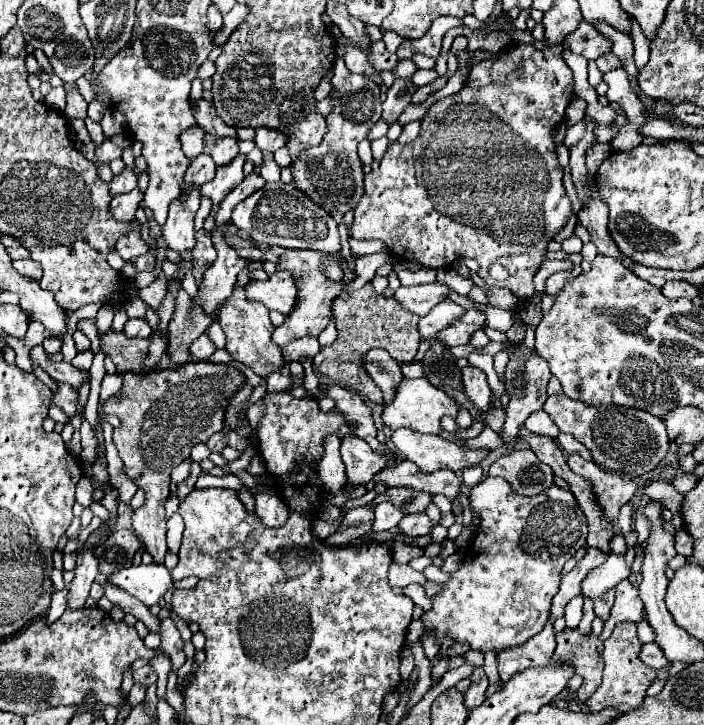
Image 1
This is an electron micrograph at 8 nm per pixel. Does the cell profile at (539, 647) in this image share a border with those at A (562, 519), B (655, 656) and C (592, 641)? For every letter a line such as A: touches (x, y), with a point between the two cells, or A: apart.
A: touches (526, 641)
B: apart
C: touches (554, 647)

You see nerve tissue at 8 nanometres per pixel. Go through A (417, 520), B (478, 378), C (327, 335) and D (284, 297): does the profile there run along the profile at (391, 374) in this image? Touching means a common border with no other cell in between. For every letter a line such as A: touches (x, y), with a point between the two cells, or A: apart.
A: apart
B: apart
C: apart
D: apart

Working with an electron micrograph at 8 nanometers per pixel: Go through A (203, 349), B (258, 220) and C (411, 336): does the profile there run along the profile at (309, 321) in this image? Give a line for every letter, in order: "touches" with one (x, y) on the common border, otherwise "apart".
A: apart
B: touches (312, 250)
C: touches (332, 302)

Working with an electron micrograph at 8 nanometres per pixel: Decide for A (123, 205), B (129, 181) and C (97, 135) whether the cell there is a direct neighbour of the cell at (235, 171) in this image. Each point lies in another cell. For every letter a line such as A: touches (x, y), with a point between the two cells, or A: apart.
A: apart
B: apart
C: apart

